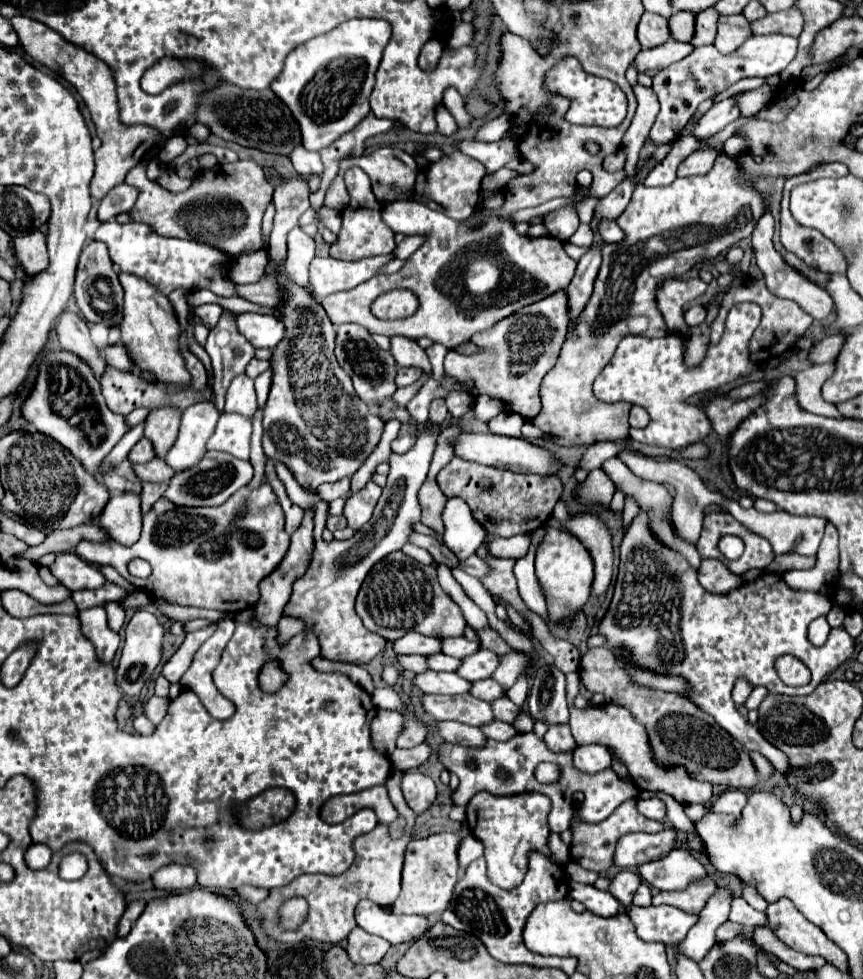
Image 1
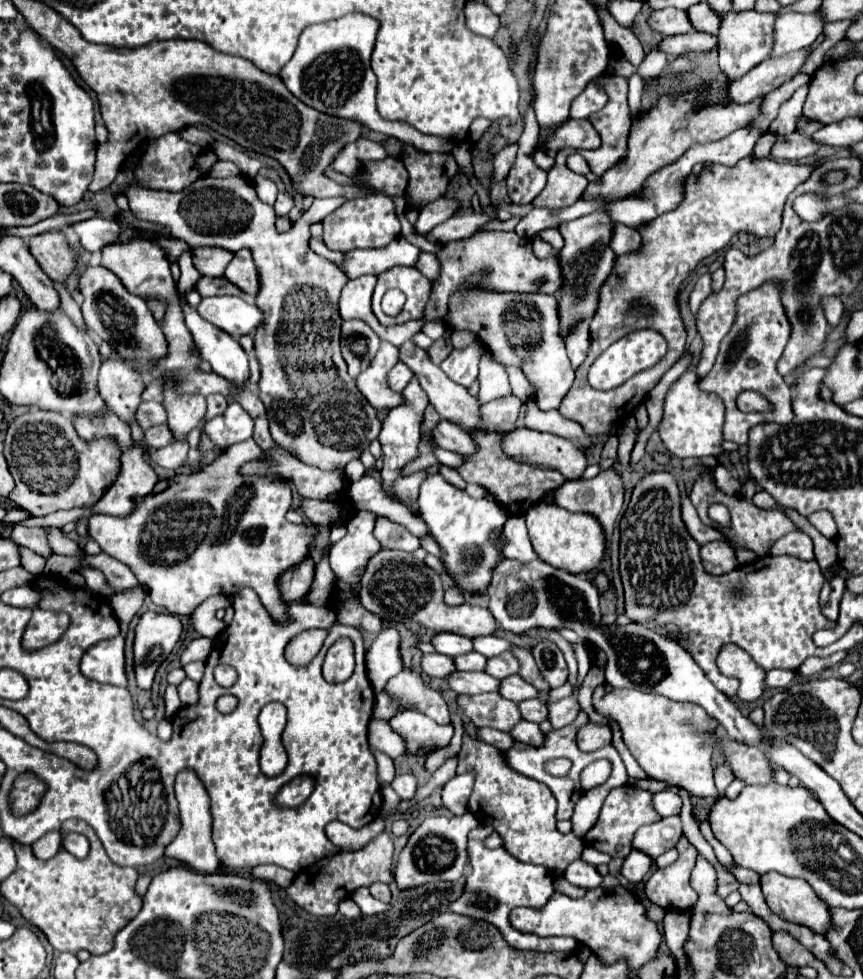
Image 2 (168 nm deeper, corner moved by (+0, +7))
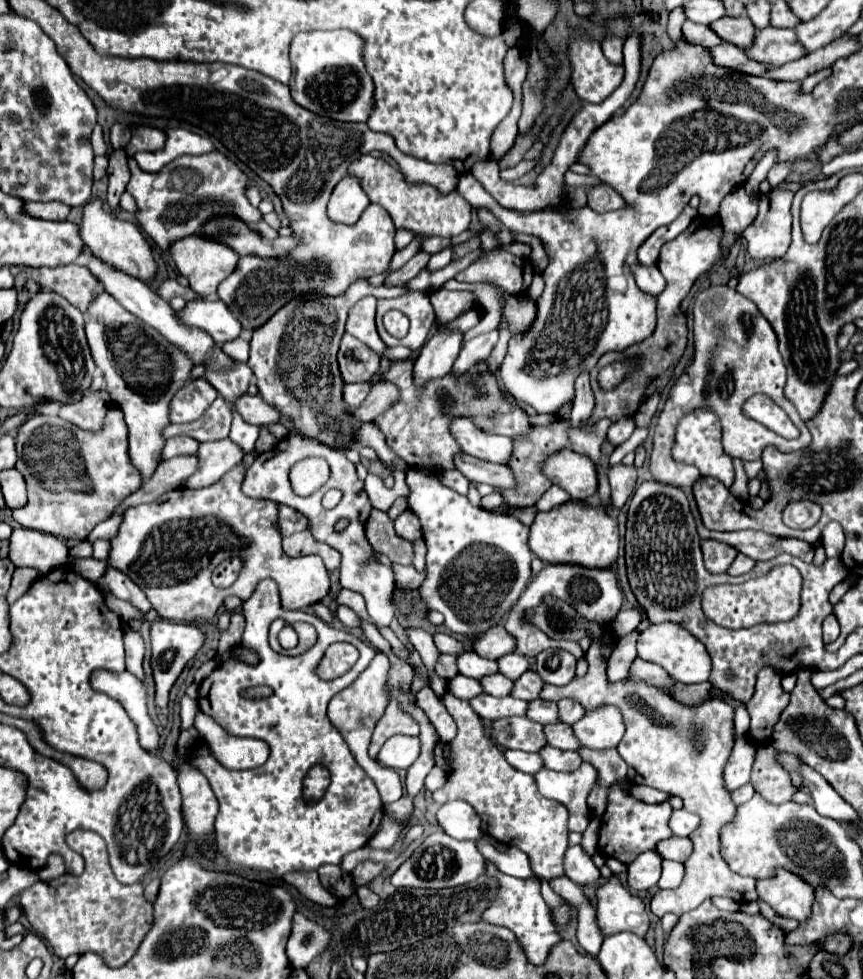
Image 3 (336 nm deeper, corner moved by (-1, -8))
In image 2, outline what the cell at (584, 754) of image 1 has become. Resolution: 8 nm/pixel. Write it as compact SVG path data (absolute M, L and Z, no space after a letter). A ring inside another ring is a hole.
M588 722L578 732L578 748L582 752L596 752L612 742L612 730L608 726L598 726L594 722Z

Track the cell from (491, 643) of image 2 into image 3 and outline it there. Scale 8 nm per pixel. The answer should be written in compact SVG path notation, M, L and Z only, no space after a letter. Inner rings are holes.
M519 653L505 655L505 659L499 659L497 663L501 667L501 673L509 679L519 679L525 671L529 671L529 659Z

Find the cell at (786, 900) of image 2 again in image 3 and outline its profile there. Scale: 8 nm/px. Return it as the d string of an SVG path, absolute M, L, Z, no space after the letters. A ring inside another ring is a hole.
M777 867L773 877L757 881L759 899L769 903L779 915L789 915L799 923L809 917L813 905L813 887L799 875Z

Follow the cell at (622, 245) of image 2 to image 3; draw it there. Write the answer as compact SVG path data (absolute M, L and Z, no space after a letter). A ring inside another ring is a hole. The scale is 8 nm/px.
M637 263L637 267L633 267L633 275L637 279L639 289L653 297L657 297L665 289L665 279L657 267L641 267Z

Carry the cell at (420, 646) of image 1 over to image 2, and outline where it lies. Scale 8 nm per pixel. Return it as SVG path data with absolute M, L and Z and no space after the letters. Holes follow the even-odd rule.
M442 632L442 634L432 636L430 644L436 648L436 652L446 654L446 656L458 656L458 654L472 652L472 640L452 634L452 632Z

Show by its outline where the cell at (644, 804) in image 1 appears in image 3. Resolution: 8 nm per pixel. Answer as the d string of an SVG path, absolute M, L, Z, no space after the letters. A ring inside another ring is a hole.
M679 809L679 811L673 811L671 821L669 821L669 827L673 829L675 835L679 835L679 837L689 837L689 835L699 827L699 823L701 823L699 815L689 813L689 811L685 811L685 809Z

